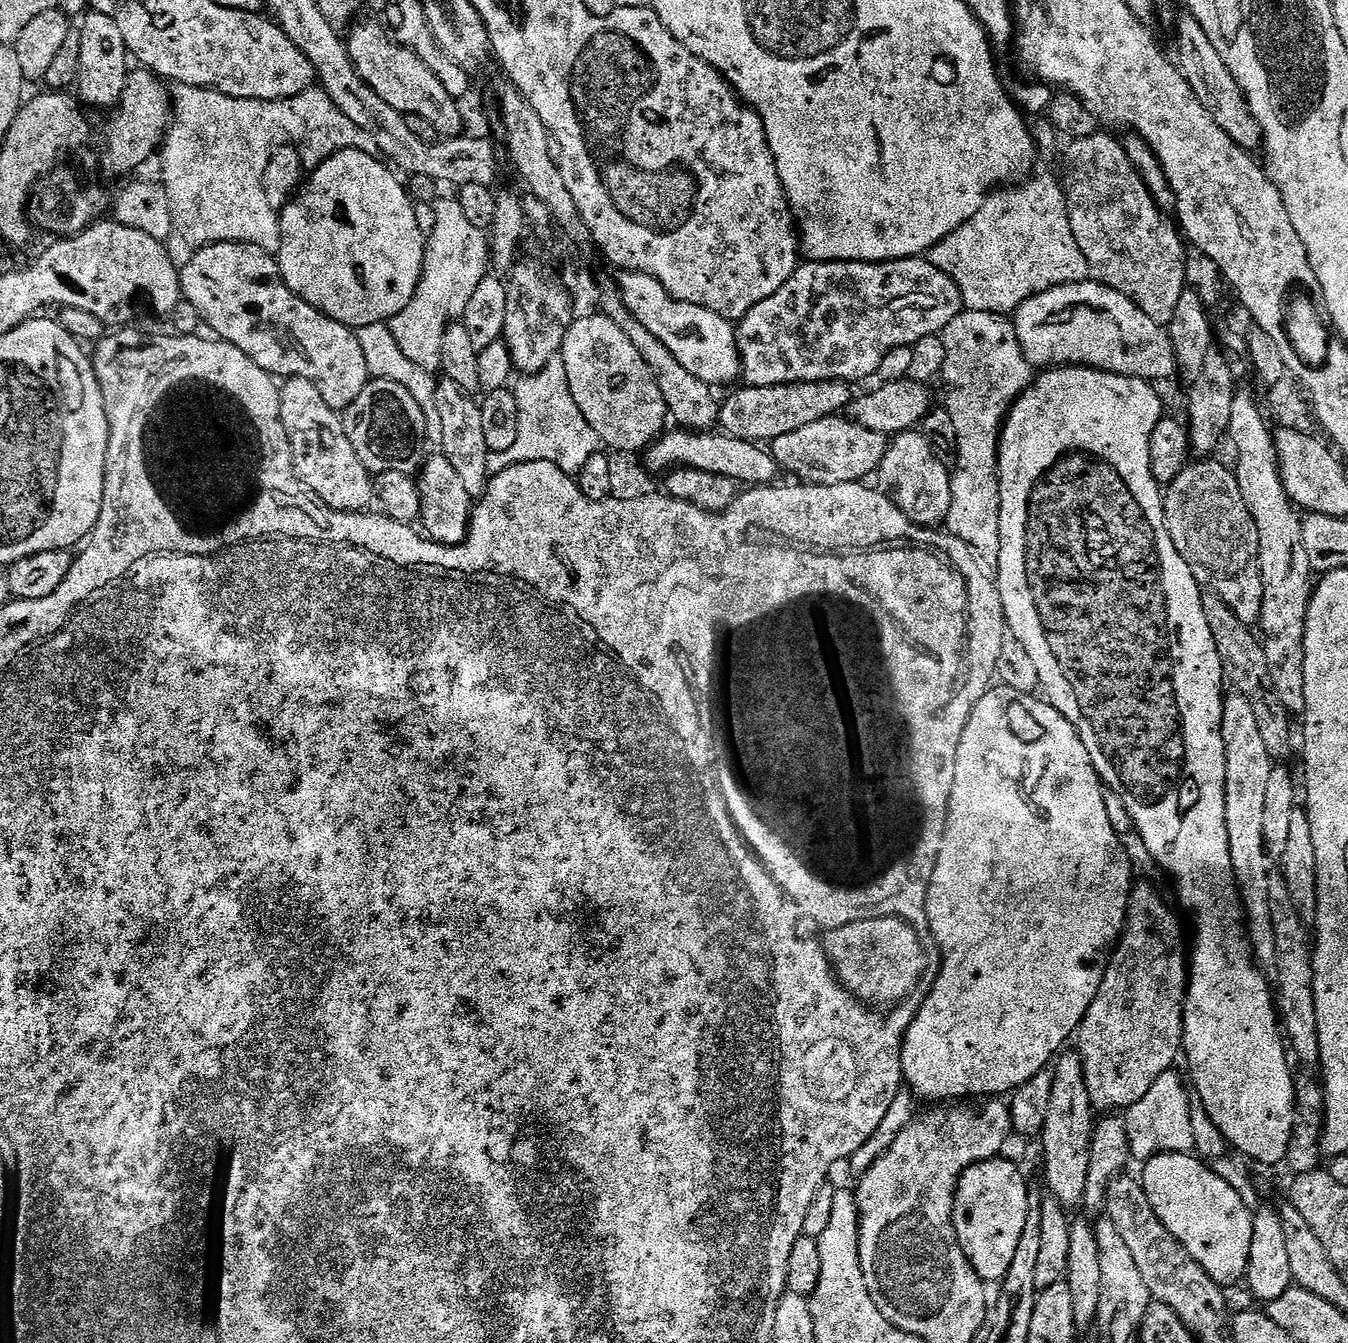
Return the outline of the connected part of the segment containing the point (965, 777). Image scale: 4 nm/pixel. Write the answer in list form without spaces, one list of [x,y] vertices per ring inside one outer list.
[[[996,686],[988,690],[968,715],[952,766],[948,817],[944,823],[944,837],[928,887],[925,908],[928,912],[927,931],[932,931],[932,936],[944,955],[944,961],[940,964],[940,973],[937,974],[924,1005],[912,1016],[912,1025],[908,1027],[900,1051],[904,1084],[913,1097],[936,1100],[932,1102],[964,1102],[969,1099],[967,1096],[1007,1097],[1030,1082],[1039,1072],[1045,1071],[1053,1063],[1057,1053],[1064,1048],[1063,1044],[1071,1036],[1073,1039],[1077,1035],[1080,1023],[1084,1021],[1084,1015],[1090,1010],[1104,980],[1104,971],[1108,969],[1108,961],[1120,934],[1124,931],[1124,920],[1128,916],[1128,896],[1134,883],[1132,864],[1128,861],[1127,854],[1119,848],[1119,838],[1112,836],[1108,844],[1100,844],[1104,840],[1104,827],[1108,824],[1103,791],[1105,792],[1102,781],[1088,761],[1086,750],[1072,724],[1049,706],[1047,701],[1041,700],[1039,703],[1010,686]]]

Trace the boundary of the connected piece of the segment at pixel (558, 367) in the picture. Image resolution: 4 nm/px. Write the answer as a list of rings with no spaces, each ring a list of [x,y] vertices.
[[[554,359],[541,372],[520,378],[514,393],[517,434],[510,444],[511,463],[550,462],[563,472],[580,473],[590,456],[601,447],[600,435],[592,429],[590,422],[586,422],[582,410],[578,410],[566,382],[566,368],[562,361]]]

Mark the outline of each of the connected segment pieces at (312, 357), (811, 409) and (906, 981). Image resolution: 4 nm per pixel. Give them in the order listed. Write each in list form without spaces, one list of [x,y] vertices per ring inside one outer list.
[[[210,244],[193,252],[196,253],[194,253],[185,264],[182,264],[182,267],[179,269],[180,291],[183,299],[187,301],[187,303],[189,300],[189,302],[200,311],[201,318],[216,331],[213,333],[215,333],[219,339],[225,340],[228,344],[232,344],[234,348],[240,350],[242,354],[246,354],[257,366],[269,372],[274,378],[309,380],[318,390],[318,394],[322,394],[322,398],[331,408],[343,410],[354,402],[358,394],[362,393],[363,388],[367,386],[370,381],[370,377],[368,375],[366,360],[362,354],[362,346],[358,342],[356,332],[349,328],[347,324],[339,324],[336,320],[331,320],[330,317],[325,316],[324,313],[321,312],[320,309],[315,308],[313,304],[305,302],[304,297],[295,296],[295,294],[285,286],[284,279],[280,277],[280,266],[277,257],[273,255],[273,253],[262,250],[261,248],[255,248],[253,244]]]
[[[843,380],[783,384],[765,388],[740,386],[735,389],[737,392],[733,396],[722,400],[718,424],[723,435],[760,446],[782,438],[782,434],[794,434],[794,430],[802,430],[802,426],[810,426],[810,422],[843,413],[854,399],[854,392],[848,388],[851,387]]]
[[[895,917],[854,922],[827,933],[822,943],[836,979],[868,1006],[896,1004],[916,988],[924,972],[924,948],[917,929]]]

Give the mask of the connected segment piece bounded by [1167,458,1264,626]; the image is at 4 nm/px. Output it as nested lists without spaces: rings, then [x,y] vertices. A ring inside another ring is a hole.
[[[1204,458],[1196,463],[1200,464],[1189,463],[1181,468],[1167,490],[1172,496],[1180,496],[1180,488],[1188,488],[1188,492],[1196,488],[1196,496],[1184,492],[1184,500],[1196,500],[1196,508],[1208,508],[1208,512],[1200,512],[1196,520],[1184,520],[1184,516],[1180,516],[1180,520],[1176,520],[1180,528],[1172,528],[1172,532],[1180,532],[1180,536],[1168,537],[1201,589],[1220,599],[1243,625],[1259,625],[1264,594],[1260,578],[1260,543],[1252,515],[1240,497],[1236,473],[1229,465],[1227,468],[1219,464],[1216,458]],[[1184,540],[1192,540],[1192,544],[1184,544]]]

